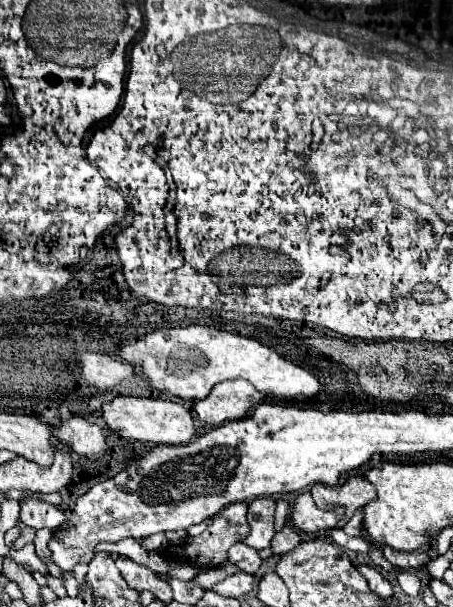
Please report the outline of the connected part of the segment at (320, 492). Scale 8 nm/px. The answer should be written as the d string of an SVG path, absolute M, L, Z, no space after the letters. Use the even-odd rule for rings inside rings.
M353 475L343 485L337 485L337 487L313 485L311 495L313 495L315 505L319 507L333 507L333 505L345 507L345 517L341 519L341 525L337 525L337 529L343 529L345 523L353 517L353 513L359 507L375 499L375 489L365 477Z

